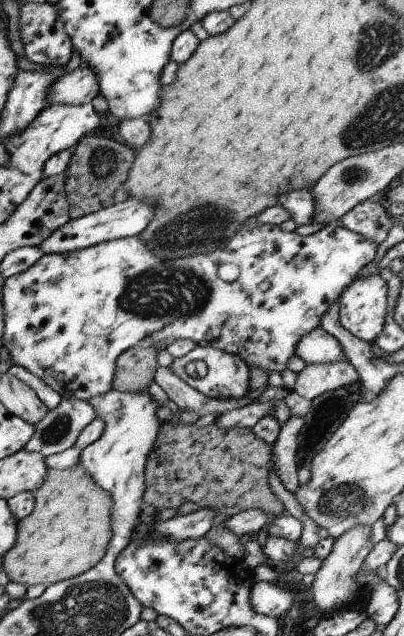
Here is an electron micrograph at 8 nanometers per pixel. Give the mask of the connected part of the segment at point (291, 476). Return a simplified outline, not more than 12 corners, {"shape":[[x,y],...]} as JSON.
{"shape":[[291,415],[272,445],[275,474],[297,492],[297,435],[304,417]]}

